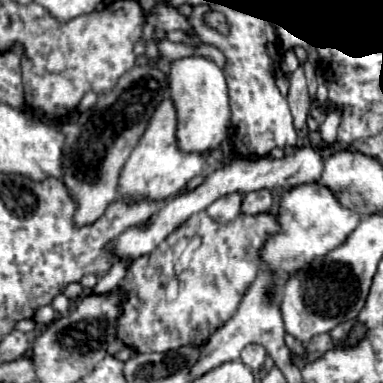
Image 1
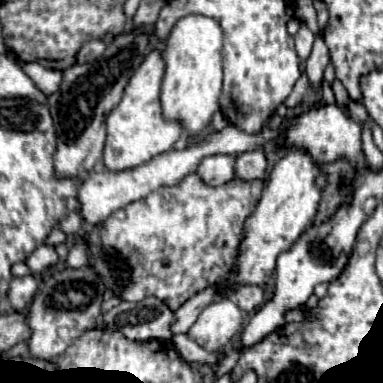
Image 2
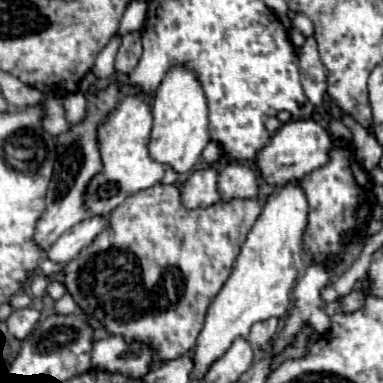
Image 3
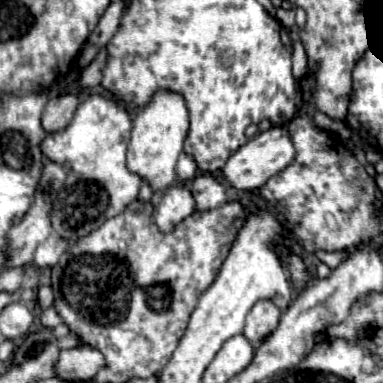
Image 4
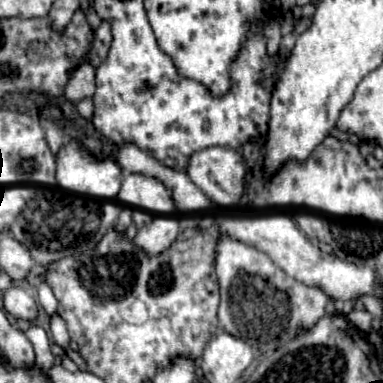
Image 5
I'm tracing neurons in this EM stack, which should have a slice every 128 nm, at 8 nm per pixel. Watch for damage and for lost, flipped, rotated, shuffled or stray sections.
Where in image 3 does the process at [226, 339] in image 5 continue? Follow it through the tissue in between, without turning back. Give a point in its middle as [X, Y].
[238, 361]

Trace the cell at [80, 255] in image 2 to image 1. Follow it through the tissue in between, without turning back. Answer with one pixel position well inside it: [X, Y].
[104, 285]

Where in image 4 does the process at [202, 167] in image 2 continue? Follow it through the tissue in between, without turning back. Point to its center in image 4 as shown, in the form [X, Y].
[177, 204]

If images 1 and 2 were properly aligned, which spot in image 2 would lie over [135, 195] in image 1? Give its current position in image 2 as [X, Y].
[129, 140]

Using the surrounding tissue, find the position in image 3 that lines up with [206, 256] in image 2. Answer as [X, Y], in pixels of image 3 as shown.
[213, 280]

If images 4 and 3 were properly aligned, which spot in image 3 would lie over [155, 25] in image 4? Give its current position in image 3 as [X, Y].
[165, 27]

